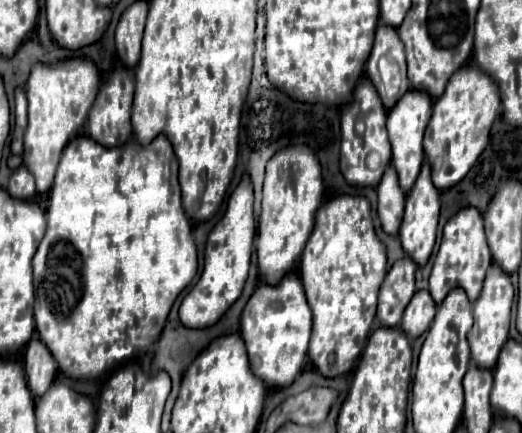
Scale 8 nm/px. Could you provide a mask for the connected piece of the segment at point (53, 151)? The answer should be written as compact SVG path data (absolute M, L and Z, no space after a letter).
M86 58L64 60L64 62L56 64L54 68L46 68L42 64L34 66L34 70L32 70L30 78L28 78L28 84L26 84L28 128L26 128L26 134L24 134L24 166L34 174L38 194L44 194L44 192L50 190L52 180L54 180L54 172L56 172L56 166L58 166L58 160L60 160L60 154L66 148L66 144L82 132L96 94L98 94L98 70Z

